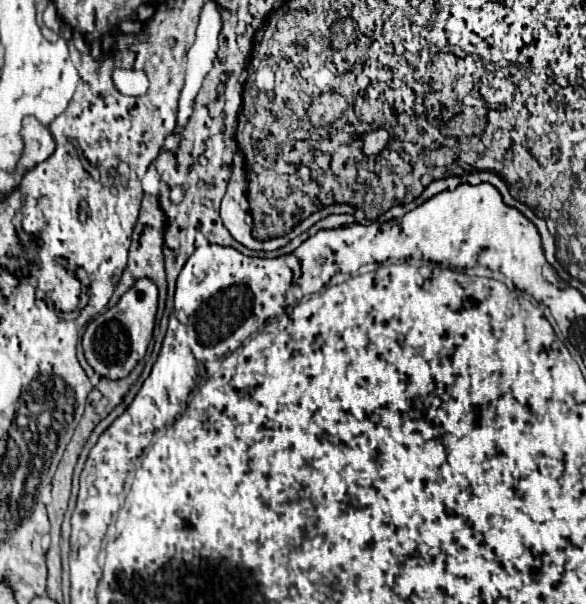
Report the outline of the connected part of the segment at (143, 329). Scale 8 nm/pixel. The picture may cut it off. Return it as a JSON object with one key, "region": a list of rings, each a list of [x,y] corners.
{"region":[[[144,277],[138,279],[112,309],[100,313],[86,325],[82,347],[88,363],[94,367],[98,375],[122,379],[134,369],[134,365],[144,357],[146,347],[152,339],[156,307],[158,307],[158,289],[150,279]]]}

